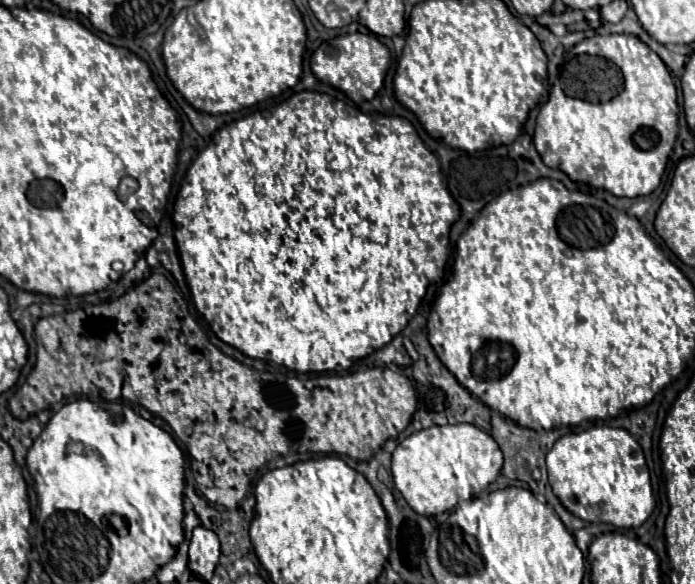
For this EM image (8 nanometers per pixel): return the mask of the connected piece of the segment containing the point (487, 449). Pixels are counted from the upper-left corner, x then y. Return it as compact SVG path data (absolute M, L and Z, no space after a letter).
M474 424L430 426L414 432L392 454L391 474L404 500L422 516L438 516L452 510L460 494L471 499L485 491L502 470L502 450L494 438Z

